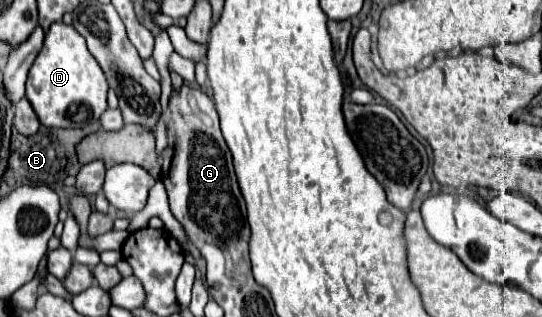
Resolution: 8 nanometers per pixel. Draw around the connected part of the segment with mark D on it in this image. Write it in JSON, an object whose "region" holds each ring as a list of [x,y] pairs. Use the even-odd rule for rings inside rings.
{"region":[[[55,22],[45,34],[43,48],[29,68],[27,100],[47,128],[85,128],[107,110],[105,74],[73,26]]]}

